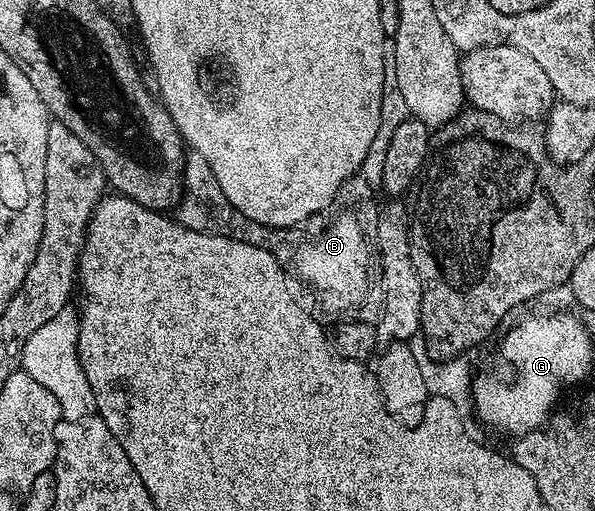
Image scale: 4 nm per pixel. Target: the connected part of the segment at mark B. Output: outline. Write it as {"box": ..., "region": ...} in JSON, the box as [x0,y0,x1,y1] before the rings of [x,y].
{"box":[175,151,379,304],"region":[[[190,151],[185,157],[181,200],[175,209],[175,219],[178,224],[196,232],[210,232],[212,236],[226,236],[251,246],[259,246],[270,252],[290,277],[298,276],[314,284],[323,295],[341,304],[361,304],[369,292],[369,267],[375,264],[379,216],[377,206],[370,197],[373,190],[364,179],[354,177],[352,186],[357,200],[343,209],[339,216],[318,214],[293,228],[272,228],[252,223],[239,215],[235,206],[227,202],[227,194],[223,194],[219,178],[215,178],[211,166],[207,166],[207,158]]]}

